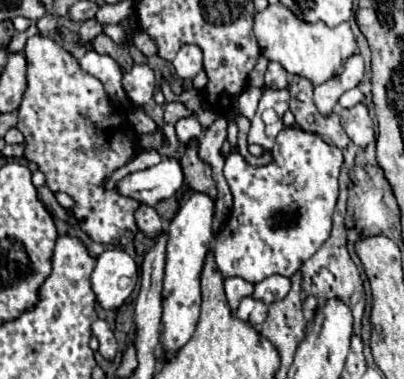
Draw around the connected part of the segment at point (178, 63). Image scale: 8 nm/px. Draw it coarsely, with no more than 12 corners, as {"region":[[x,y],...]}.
{"region":[[185,45],[173,59],[179,77],[193,79],[203,69],[197,45]]}

